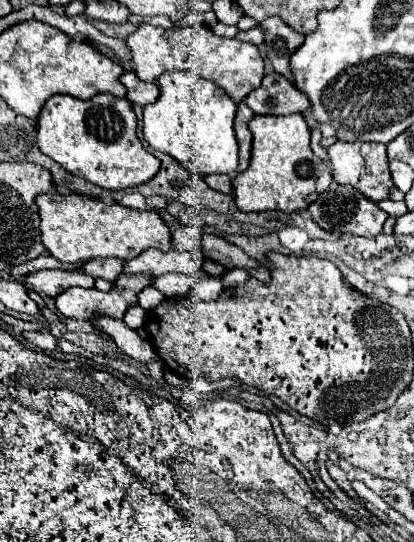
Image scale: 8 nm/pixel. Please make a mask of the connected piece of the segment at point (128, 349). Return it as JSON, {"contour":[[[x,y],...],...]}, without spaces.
{"contour":[[[93,315],[89,319],[89,323],[103,335],[111,337],[113,343],[127,353],[129,357],[141,361],[141,363],[149,363],[151,359],[159,359],[157,353],[153,351],[153,345],[143,339],[135,329],[129,329],[121,319],[113,319],[109,315]]]}

